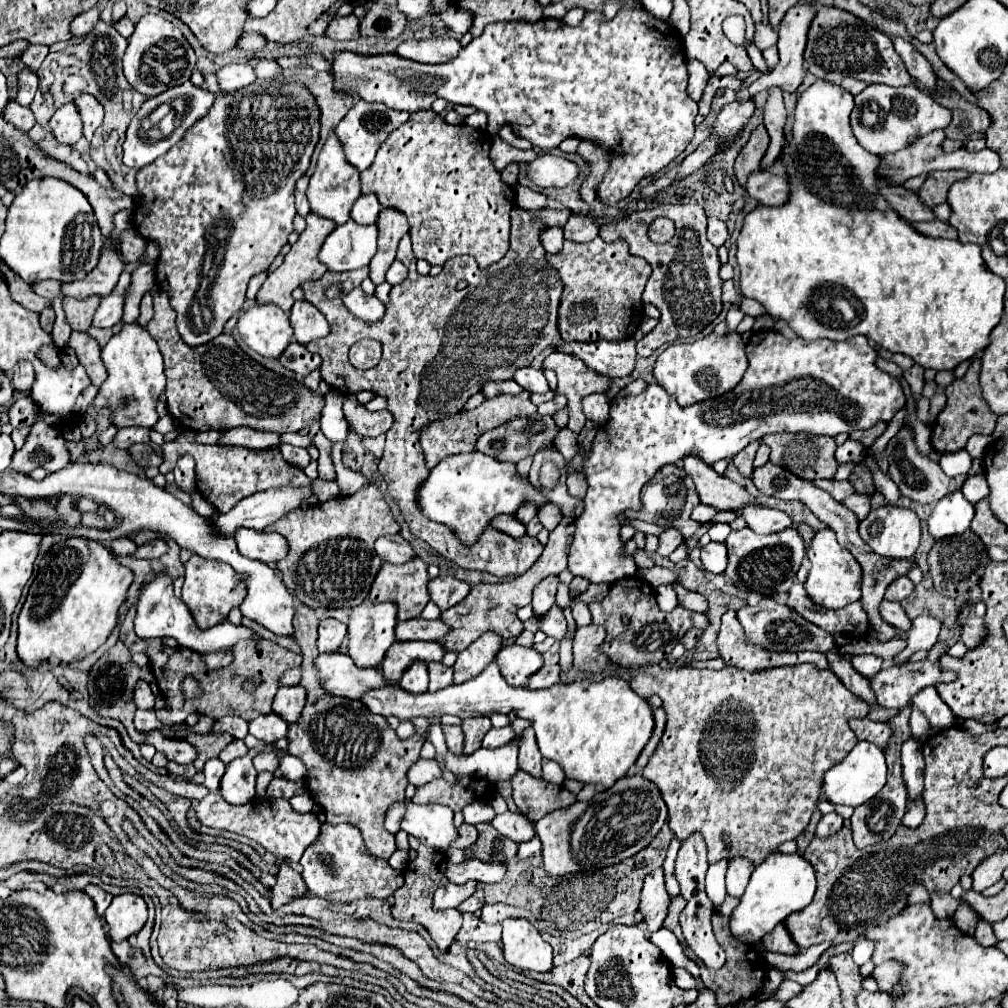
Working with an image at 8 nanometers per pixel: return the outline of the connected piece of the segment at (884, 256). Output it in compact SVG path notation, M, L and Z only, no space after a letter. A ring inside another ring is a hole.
M815 80L815 84L811 84L799 96L797 108L795 108L795 122L793 122L793 140L791 140L787 156L783 156L787 176L791 182L791 200L777 208L759 206L751 214L745 216L741 234L737 238L737 262L741 268L741 280L739 280L741 294L745 298L753 298L753 300L761 302L771 316L783 318L805 340L827 338L833 342L841 342L841 340L861 334L861 336L871 338L875 344L879 344L881 348L885 348L889 352L901 352L901 354L913 358L913 362L923 368L953 370L961 362L971 360L973 356L977 356L981 350L985 350L989 346L989 334L999 324L999 320L1003 316L1005 282L997 274L993 274L985 268L985 262L981 258L981 248L977 244L971 244L971 242L961 244L959 240L925 238L919 232L915 232L911 228L911 224L897 218L897 214L891 210L891 206L885 202L885 198L881 198L879 188L877 188L879 178L875 172L879 166L879 158L873 156L871 152L863 150L851 132L851 126L849 126L851 110L853 110L853 96L849 92L845 92L841 86L831 84L827 80Z

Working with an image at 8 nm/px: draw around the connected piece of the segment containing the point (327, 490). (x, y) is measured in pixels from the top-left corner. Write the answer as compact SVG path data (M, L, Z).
M317 478L314 480L312 493L316 496L319 502L326 502L339 495L339 487L335 481L329 482Z

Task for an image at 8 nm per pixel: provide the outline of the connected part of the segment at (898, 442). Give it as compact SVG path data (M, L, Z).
M905 426L901 428L901 432L897 432L895 438L891 438L891 442L887 444L885 454L887 454L887 460L889 460L891 480L899 486L899 490L905 498L911 498L913 502L919 502L919 504L935 504L943 496L959 490L963 486L963 482L967 480L967 476L949 478L949 476L945 476L945 472L941 470L939 464L931 462L929 458L919 456L919 452L915 448L915 440L909 436Z

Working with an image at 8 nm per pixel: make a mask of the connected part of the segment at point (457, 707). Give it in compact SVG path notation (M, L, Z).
M495 658L477 678L463 684L451 684L439 692L411 694L399 686L385 686L365 692L359 700L373 714L397 716L399 720L411 720L415 716L437 720L443 714L455 714L465 720L473 716L491 716L493 712L517 712L517 716L533 720L541 754L555 760L567 778L603 790L625 776L653 734L653 710L623 678L603 678L587 688L579 682L555 684L545 690L513 688L499 674Z

